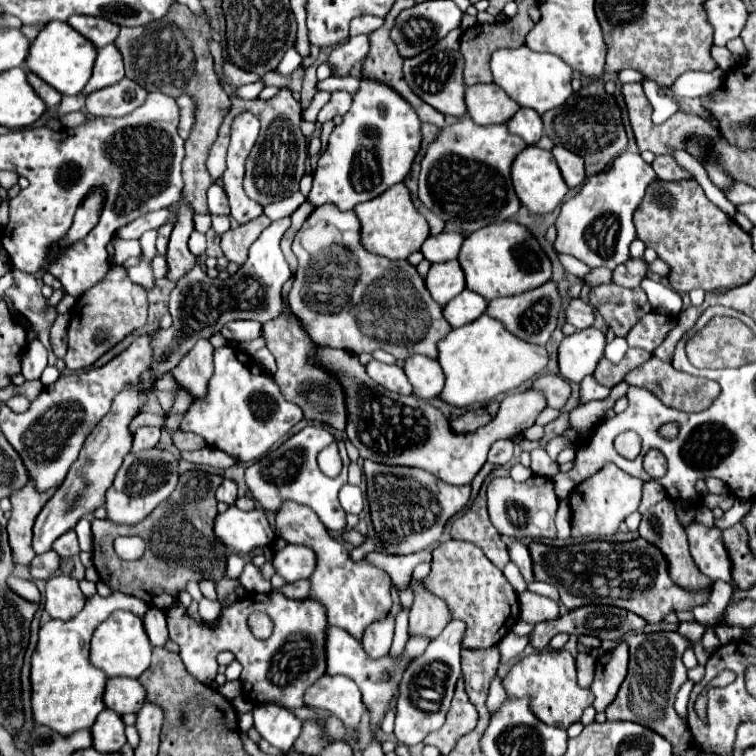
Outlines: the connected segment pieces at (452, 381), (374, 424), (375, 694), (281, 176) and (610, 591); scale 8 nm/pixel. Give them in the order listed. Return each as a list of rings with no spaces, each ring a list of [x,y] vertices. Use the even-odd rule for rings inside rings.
[[[486,313],[468,325],[452,329],[438,343],[438,351],[438,361],[446,375],[446,385],[440,399],[454,407],[486,403],[496,395],[530,381],[548,365],[548,353],[544,347],[516,339],[516,335],[506,331],[498,319],[492,319]]]
[[[320,345],[314,347],[316,351],[310,355],[310,359],[320,359],[320,363],[324,363],[324,367],[332,371],[332,375],[338,375],[340,385],[344,387],[344,401],[348,411],[346,435],[360,451],[360,457],[386,465],[420,467],[452,485],[470,483],[480,467],[486,463],[488,447],[496,439],[508,439],[514,433],[522,433],[524,429],[532,427],[538,413],[548,407],[542,391],[526,389],[510,393],[500,403],[498,415],[486,427],[474,433],[458,435],[450,429],[448,419],[434,405],[422,401],[416,395],[404,397],[376,385],[374,379],[366,375],[366,369],[358,361],[358,355],[352,355],[344,349],[330,349]]]
[[[328,627],[326,631],[326,657],[328,657],[328,675],[346,675],[350,679],[356,681],[356,685],[362,691],[362,701],[364,707],[370,711],[370,729],[376,731],[384,719],[384,715],[390,711],[390,701],[392,697],[398,693],[398,685],[400,679],[404,675],[404,671],[408,669],[408,663],[412,659],[416,659],[416,655],[422,655],[428,647],[432,639],[430,637],[422,637],[422,635],[410,635],[406,641],[406,647],[402,651],[402,655],[394,661],[390,655],[386,655],[384,659],[370,659],[360,641],[354,639],[348,631],[340,629],[340,627]]]
[[[222,83],[224,91],[230,98],[230,117],[234,117],[240,111],[250,111],[254,113],[262,127],[260,127],[260,137],[256,139],[248,159],[246,159],[246,175],[244,175],[244,191],[250,199],[258,201],[262,207],[276,203],[280,199],[290,197],[292,193],[298,191],[298,183],[304,175],[304,161],[306,161],[306,137],[300,131],[302,123],[302,107],[300,103],[292,97],[288,89],[282,89],[276,97],[262,100],[246,100],[235,97],[235,87]]]
[[[632,539],[624,543],[590,541],[568,547],[550,547],[538,541],[528,545],[536,581],[546,581],[558,585],[560,601],[566,609],[582,607],[584,603],[614,605],[628,609],[648,623],[660,623],[670,611],[690,611],[696,605],[704,605],[710,597],[708,591],[688,591],[672,583],[668,575],[668,561],[658,547],[652,547],[646,539]],[[634,597],[654,597],[654,599],[634,599]],[[594,599],[594,601],[576,601]]]

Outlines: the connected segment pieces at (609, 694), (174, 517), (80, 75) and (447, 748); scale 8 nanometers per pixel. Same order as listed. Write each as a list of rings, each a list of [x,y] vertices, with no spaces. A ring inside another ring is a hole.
[[[622,641],[616,649],[604,653],[596,661],[596,675],[590,685],[590,691],[596,695],[596,711],[604,711],[616,697],[628,667],[628,645]]]
[[[186,471],[180,475],[178,487],[172,493],[168,501],[158,505],[144,521],[136,523],[134,527],[128,525],[116,525],[110,519],[92,519],[92,535],[94,535],[94,551],[92,551],[92,561],[94,567],[104,583],[112,587],[112,591],[122,591],[126,595],[142,599],[148,607],[156,607],[166,611],[172,607],[172,603],[178,603],[178,595],[186,591],[188,581],[214,581],[218,583],[220,579],[226,577],[226,559],[230,555],[230,549],[216,539],[214,533],[214,517],[216,517],[216,489],[220,487],[222,477],[220,475],[210,475],[204,471]],[[120,535],[136,535],[146,541],[146,551],[140,559],[136,561],[122,561],[116,551],[114,551],[114,539]]]
[[[52,21],[44,25],[40,35],[32,41],[26,67],[36,75],[40,75],[62,95],[80,95],[92,75],[94,61],[96,61],[96,47],[92,47],[92,43],[84,39],[84,35],[74,31],[68,23]]]
[[[460,677],[456,683],[456,693],[454,693],[452,705],[448,709],[444,727],[440,727],[440,731],[434,731],[432,735],[428,735],[424,739],[424,743],[436,745],[442,755],[448,755],[452,751],[452,747],[456,745],[456,741],[476,727],[476,721],[478,721],[478,711],[470,703],[470,699],[464,691],[464,679]]]

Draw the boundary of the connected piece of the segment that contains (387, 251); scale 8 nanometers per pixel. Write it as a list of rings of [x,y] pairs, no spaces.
[[[404,183],[392,185],[384,195],[360,203],[356,209],[362,223],[362,243],[370,253],[388,257],[388,259],[406,259],[410,253],[418,251],[430,235],[430,225],[426,217],[414,207],[412,195]]]

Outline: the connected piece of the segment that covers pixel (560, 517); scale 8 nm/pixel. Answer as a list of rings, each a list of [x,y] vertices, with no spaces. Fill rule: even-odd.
[[[569,497],[560,500],[558,510],[555,517],[555,525],[557,529],[557,537],[560,539],[565,539],[571,536],[571,511],[569,503]]]

